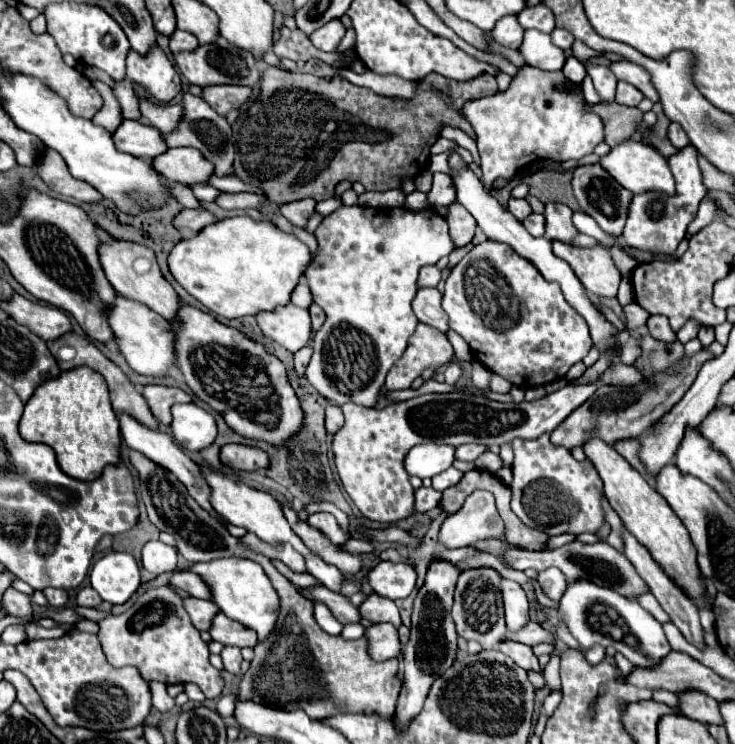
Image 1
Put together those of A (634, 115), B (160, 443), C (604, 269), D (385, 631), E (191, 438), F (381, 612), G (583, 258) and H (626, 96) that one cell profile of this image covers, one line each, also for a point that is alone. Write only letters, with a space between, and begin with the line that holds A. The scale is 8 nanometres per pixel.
A
B
C G
D
E
F
H

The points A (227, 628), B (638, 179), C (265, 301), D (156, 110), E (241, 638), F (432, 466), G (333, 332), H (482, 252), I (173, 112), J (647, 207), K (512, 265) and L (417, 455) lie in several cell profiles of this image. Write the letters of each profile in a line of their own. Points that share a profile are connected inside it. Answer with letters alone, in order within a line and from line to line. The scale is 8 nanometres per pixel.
A E
B
C
D I
F L
G
H K
J

